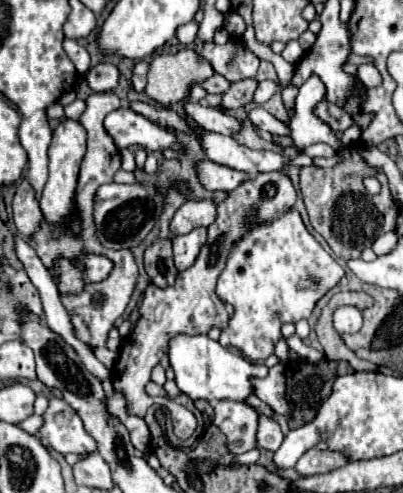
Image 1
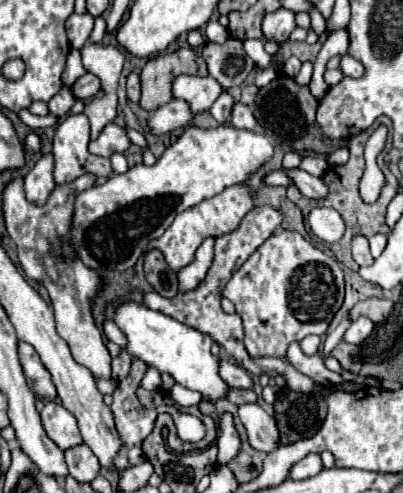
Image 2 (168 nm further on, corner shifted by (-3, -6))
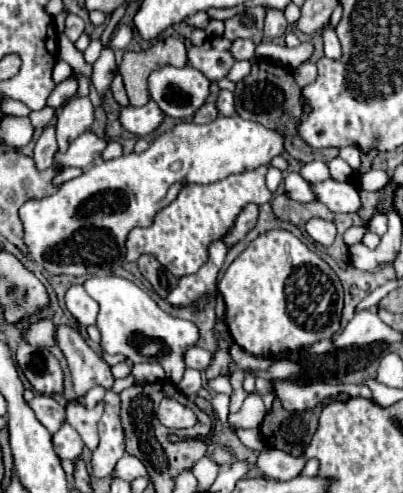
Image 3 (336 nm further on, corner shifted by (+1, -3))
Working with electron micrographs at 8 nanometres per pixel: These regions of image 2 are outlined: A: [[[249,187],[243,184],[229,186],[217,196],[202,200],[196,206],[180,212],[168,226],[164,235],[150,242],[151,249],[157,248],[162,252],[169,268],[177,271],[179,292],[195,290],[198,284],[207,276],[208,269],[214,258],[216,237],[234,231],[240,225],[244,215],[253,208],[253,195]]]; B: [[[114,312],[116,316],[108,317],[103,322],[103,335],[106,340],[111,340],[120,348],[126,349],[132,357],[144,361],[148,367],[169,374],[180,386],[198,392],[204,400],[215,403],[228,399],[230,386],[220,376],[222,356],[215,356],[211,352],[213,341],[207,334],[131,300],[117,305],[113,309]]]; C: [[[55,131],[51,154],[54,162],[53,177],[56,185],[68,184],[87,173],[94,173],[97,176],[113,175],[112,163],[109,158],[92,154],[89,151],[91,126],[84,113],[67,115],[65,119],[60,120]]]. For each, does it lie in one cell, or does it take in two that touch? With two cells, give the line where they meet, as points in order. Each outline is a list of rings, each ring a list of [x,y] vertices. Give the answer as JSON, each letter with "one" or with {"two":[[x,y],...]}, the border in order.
{"A":{"two":[[214,239],[211,236],[206,238],[195,250],[191,260],[177,271]]},"B":{"two":[[112,317],[113,322],[127,340],[126,348]]},"C":"one"}

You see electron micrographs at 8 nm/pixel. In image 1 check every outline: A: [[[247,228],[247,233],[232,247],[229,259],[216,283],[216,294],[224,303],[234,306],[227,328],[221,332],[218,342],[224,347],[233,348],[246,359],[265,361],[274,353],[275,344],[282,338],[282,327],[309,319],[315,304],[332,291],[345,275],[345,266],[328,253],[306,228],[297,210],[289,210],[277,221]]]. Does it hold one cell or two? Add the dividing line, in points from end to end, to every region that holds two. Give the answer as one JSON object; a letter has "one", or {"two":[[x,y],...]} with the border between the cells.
{"A":"one"}

